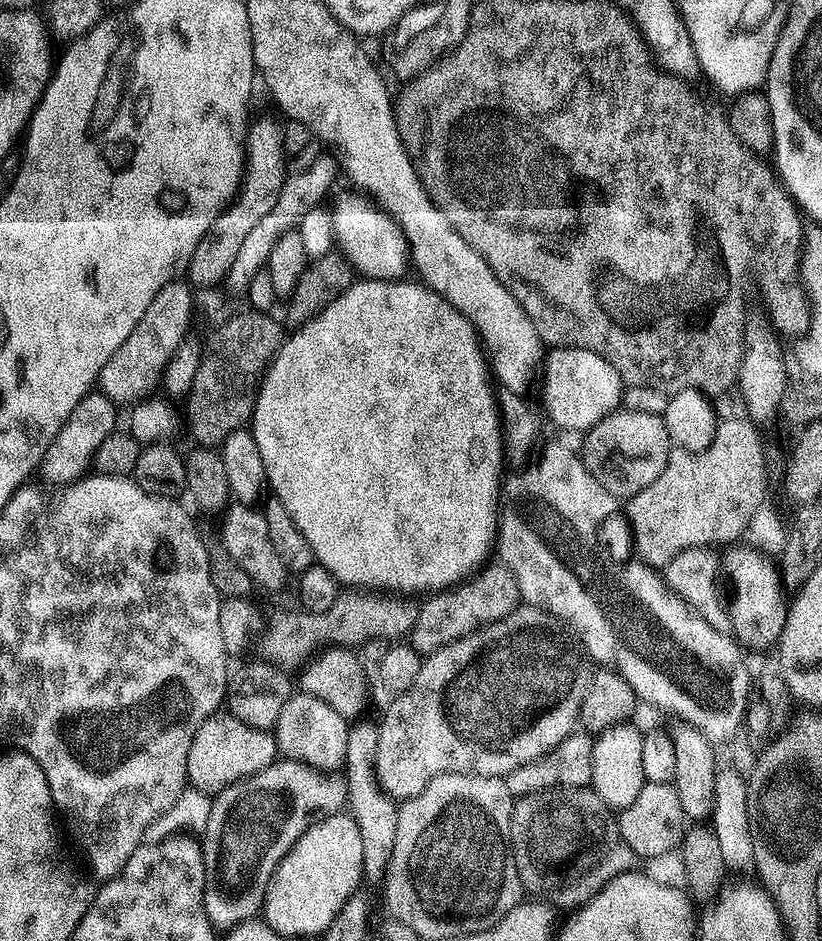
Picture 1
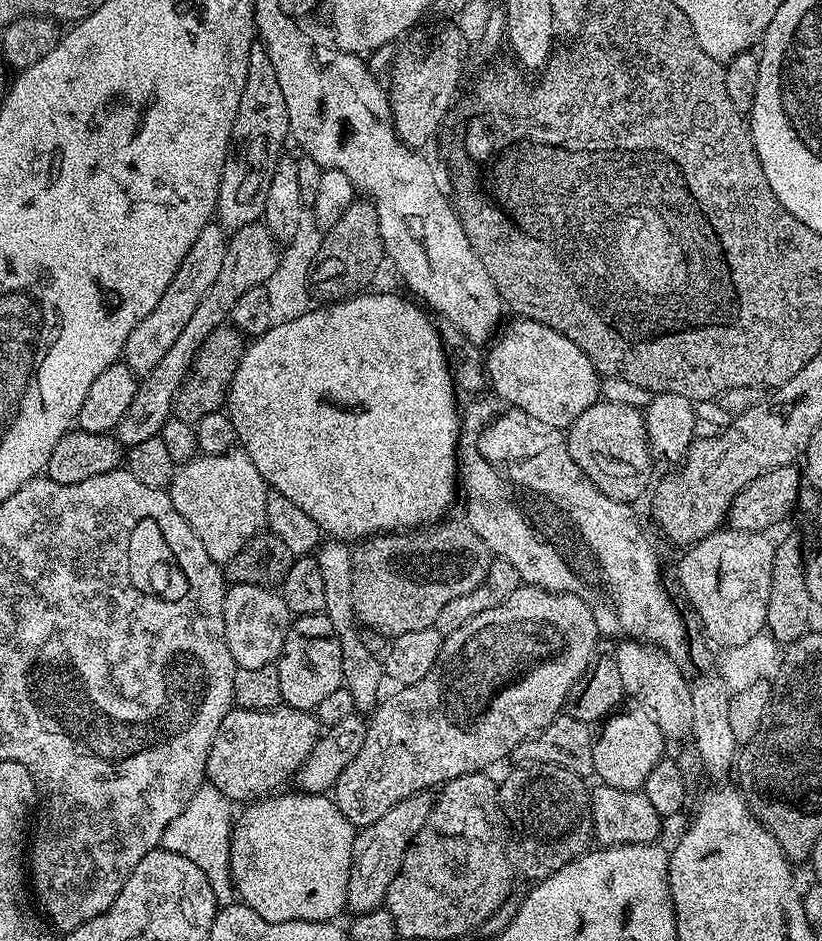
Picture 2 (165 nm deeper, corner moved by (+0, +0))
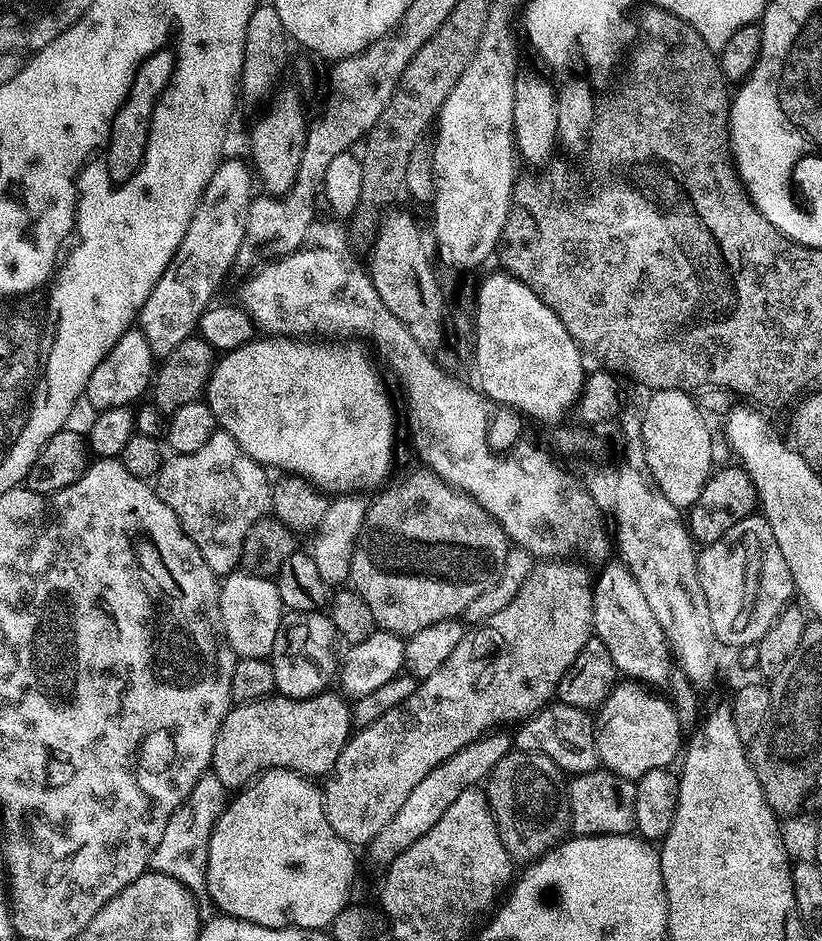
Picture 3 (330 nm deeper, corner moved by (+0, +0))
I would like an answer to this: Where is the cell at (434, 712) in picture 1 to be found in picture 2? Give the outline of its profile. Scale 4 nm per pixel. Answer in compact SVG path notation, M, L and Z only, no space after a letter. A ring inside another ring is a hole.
M531 586L516 588L514 594L510 594L510 598L506 598L506 602L470 618L470 622L466 622L466 626L458 626L458 630L447 633L442 650L438 654L438 662L434 662L434 666L430 666L430 674L426 674L426 678L422 678L422 682L397 687L393 696L386 697L387 695L385 695L382 702L377 703L368 720L366 742L362 742L362 750L358 750L354 762L350 762L350 766L346 766L346 770L342 770L342 774L336 779L334 799L338 810L342 810L342 814L346 814L346 818L357 829L365 828L370 826L370 822L378 822L378 818L382 818L382 814L386 814L386 810L390 810L390 806L398 806L398 802L402 802L402 798L410 798L415 792L439 789L450 780L457 780L471 772L491 769L491 764L496 764L499 760L507 761L518 746L518 742L531 736L537 736L542 729L550 726L550 722L554 722L556 716L565 711L568 691L572 689L574 682L578 682L578 678L586 670L586 666L590 666L590 658L596 655L601 640L600 631L594 622L594 614L590 614L590 606L586 606L586 602L582 602L582 598L574 598L574 594L547 592L544 588Z

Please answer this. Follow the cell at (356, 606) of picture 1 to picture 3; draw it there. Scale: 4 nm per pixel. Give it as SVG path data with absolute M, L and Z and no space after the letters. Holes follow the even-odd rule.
M431 470L419 471L402 477L397 484L390 485L377 500L373 499L369 503L368 513L362 522L360 537L356 540L356 549L352 551L351 587L355 588L357 594L363 598L366 606L370 606L370 614L374 614L377 629L393 632L395 636L405 638L412 636L418 630L426 630L426 626L434 626L434 622L463 617L468 611L470 602L474 602L474 598L478 598L478 594L486 594L486 590L490 590L490 586L498 583L502 570L506 566L510 547L510 541L508 535L504 533L504 527L473 496L468 496L467 493L461 492L454 485L447 484L442 477L434 474Z

